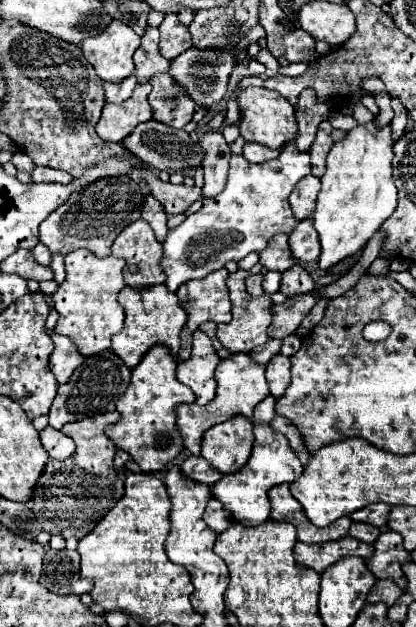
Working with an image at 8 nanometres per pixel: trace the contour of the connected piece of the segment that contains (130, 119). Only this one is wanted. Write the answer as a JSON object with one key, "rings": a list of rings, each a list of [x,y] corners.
{"rings":[[[144,83],[144,85],[136,85],[134,93],[130,99],[126,99],[120,105],[114,103],[106,103],[102,109],[102,117],[96,125],[96,133],[104,139],[104,141],[124,141],[124,137],[128,137],[136,125],[152,119],[152,109],[148,103],[148,93],[150,93],[152,85]]]}

